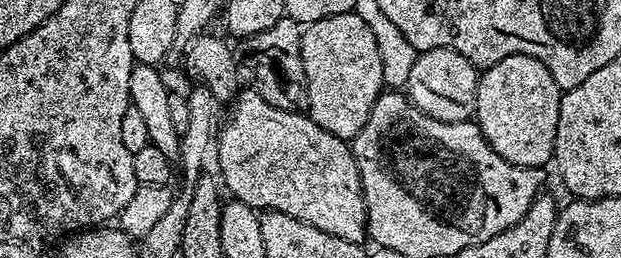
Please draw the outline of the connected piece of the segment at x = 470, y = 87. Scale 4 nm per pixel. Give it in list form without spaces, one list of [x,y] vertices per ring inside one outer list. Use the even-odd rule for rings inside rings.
[[[432,48],[415,56],[404,91],[418,110],[441,122],[460,122],[474,117],[479,70],[466,56],[451,48]]]

